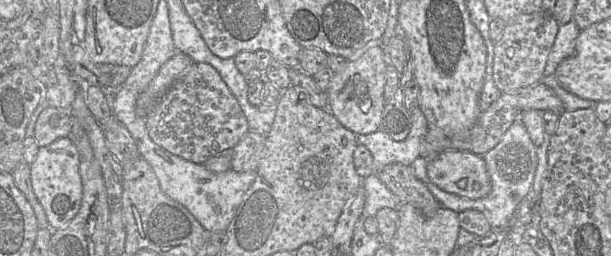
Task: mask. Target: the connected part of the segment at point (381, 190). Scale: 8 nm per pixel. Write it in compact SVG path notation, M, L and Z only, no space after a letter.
M375 173L361 180L361 191L365 195L365 203L357 224L364 223L368 217L374 217L381 208L388 207L398 211L399 206L404 205L399 202L399 199L392 194L392 192L385 186L385 184L377 177Z

